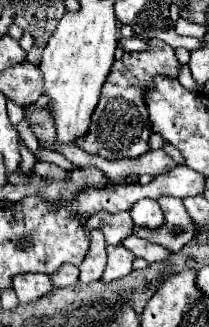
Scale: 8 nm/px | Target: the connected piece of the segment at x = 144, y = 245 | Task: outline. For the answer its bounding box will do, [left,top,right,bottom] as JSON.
[122,234,170,262]

